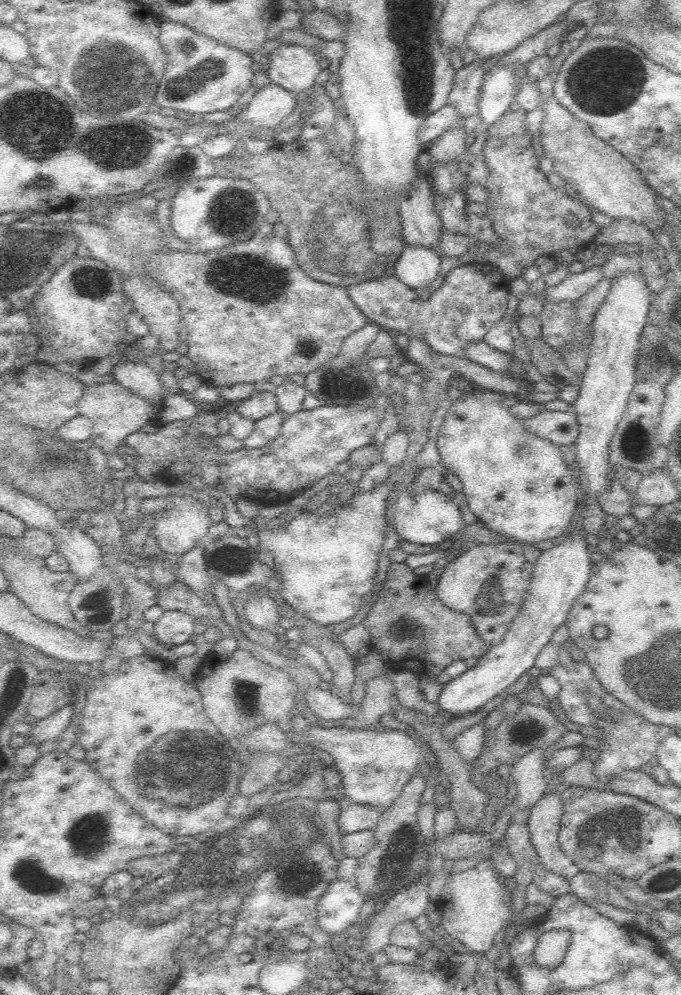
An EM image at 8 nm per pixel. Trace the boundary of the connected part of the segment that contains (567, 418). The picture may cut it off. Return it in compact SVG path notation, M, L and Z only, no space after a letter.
M572 406L565 412L540 407L534 416L522 418L522 421L528 432L548 440L558 448L574 446L579 436L576 411Z

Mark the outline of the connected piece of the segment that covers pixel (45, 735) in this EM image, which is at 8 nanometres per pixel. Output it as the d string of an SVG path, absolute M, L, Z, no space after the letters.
M65 699L65 703L58 710L32 725L32 730L27 736L28 741L37 745L45 740L58 739L73 717L74 706L68 699Z

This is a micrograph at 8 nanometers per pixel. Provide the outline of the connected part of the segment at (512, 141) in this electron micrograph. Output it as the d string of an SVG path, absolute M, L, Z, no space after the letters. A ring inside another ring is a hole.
M522 108L515 111L508 109L496 122L487 127L483 150L483 160L488 172L484 186L488 191L486 203L488 208L483 216L491 223L496 236L495 240L500 241L500 244L492 245L484 253L487 262L501 271L509 282L519 278L524 268L534 265L538 256L555 256L555 253L561 249L570 249L573 252L579 246L592 241L599 232L598 226L592 221L588 207L580 201L579 197L568 197L562 189L552 188L546 176L540 174L539 160L532 147L532 135L528 135L524 126L526 114L527 112ZM571 215L578 217L581 222L576 228L567 225L567 218Z

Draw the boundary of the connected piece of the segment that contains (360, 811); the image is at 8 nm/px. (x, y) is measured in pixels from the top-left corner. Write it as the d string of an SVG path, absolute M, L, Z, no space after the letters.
M350 803L349 806L341 808L335 819L340 832L345 835L359 830L374 830L380 815L381 812L373 806Z

